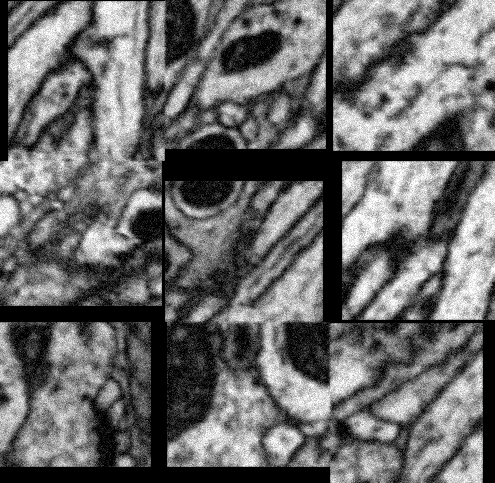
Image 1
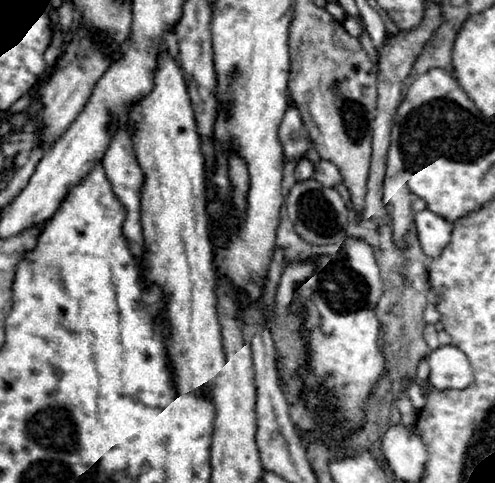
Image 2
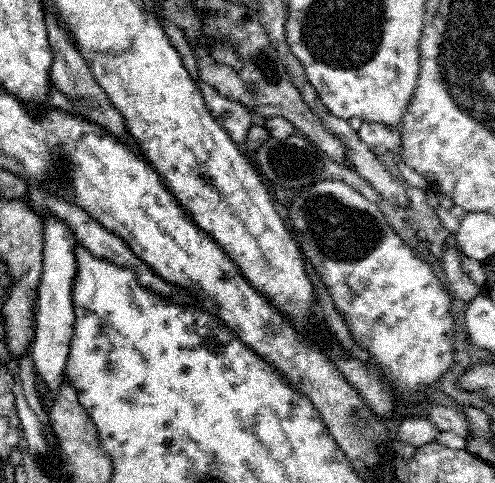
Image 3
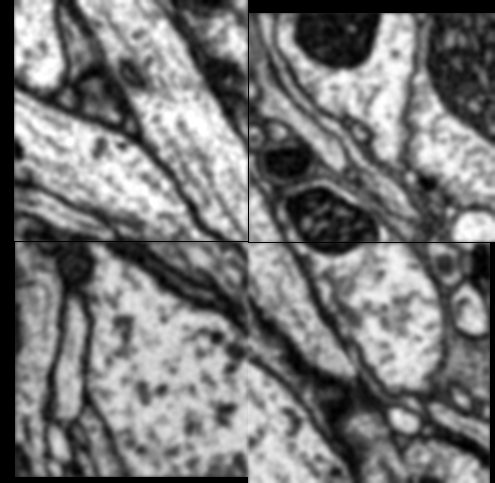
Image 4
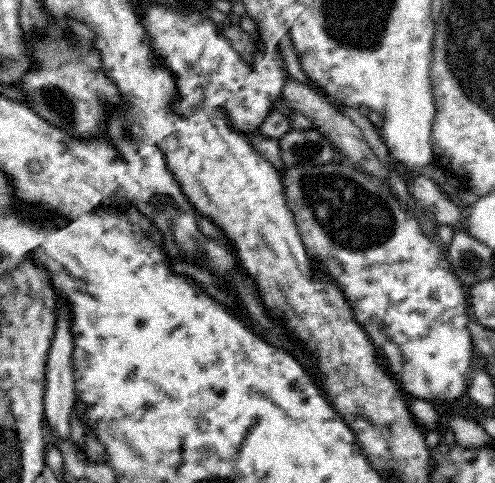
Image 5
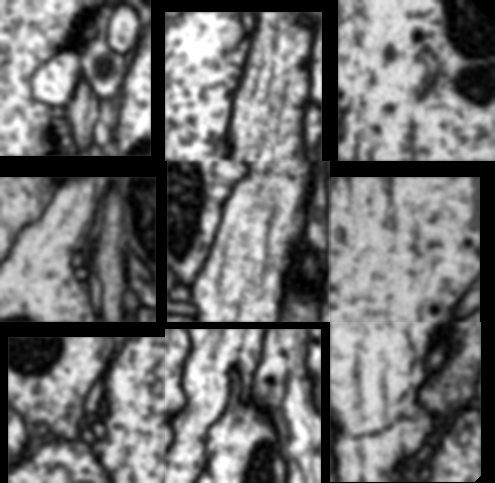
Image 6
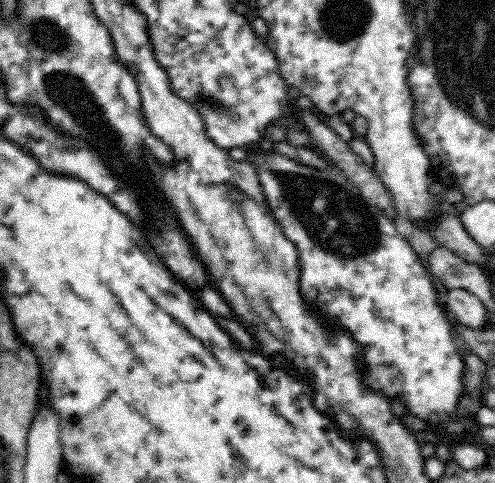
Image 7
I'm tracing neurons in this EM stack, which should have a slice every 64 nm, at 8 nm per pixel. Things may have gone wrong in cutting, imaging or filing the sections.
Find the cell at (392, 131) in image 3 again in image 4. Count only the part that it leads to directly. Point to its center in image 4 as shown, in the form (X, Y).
(362, 134)

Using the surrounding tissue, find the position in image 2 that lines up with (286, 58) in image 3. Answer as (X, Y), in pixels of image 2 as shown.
(377, 128)

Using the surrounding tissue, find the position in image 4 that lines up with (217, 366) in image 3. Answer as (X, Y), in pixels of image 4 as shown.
(239, 371)

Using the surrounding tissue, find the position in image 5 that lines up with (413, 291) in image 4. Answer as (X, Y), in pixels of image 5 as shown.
(438, 291)

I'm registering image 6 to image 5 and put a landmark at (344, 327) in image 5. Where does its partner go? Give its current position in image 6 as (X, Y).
(245, 126)

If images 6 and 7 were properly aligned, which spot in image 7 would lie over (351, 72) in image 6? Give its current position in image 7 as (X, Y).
(297, 429)

